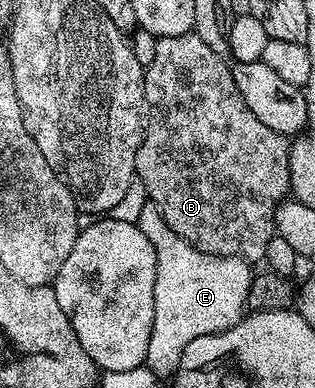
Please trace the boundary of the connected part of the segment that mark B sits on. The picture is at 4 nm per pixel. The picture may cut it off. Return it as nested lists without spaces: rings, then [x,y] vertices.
[[[195,34],[186,36],[162,36],[155,41],[152,48],[152,57],[146,60],[144,69],[144,106],[146,109],[146,123],[142,146],[138,146],[136,159],[136,178],[145,186],[147,199],[155,204],[162,214],[166,226],[174,230],[186,242],[193,244],[198,250],[209,252],[215,256],[237,256],[249,262],[264,260],[266,246],[274,238],[274,221],[278,216],[278,209],[285,203],[284,195],[289,195],[292,186],[290,162],[288,161],[289,141],[278,135],[270,126],[258,122],[258,117],[250,111],[250,106],[242,102],[242,94],[238,94],[238,86],[234,86],[233,69],[228,69],[229,61],[221,53],[214,51],[202,38]]]

